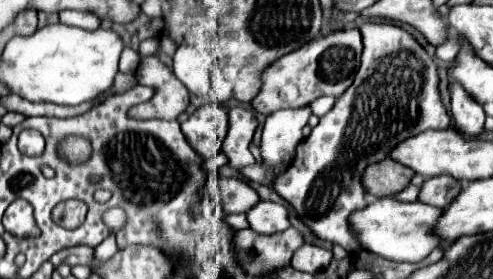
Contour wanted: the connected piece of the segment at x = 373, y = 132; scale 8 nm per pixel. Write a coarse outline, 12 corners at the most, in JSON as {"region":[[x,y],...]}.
{"region":[[392,23],[274,191],[318,239],[360,249],[370,163],[450,117],[438,65]]}

